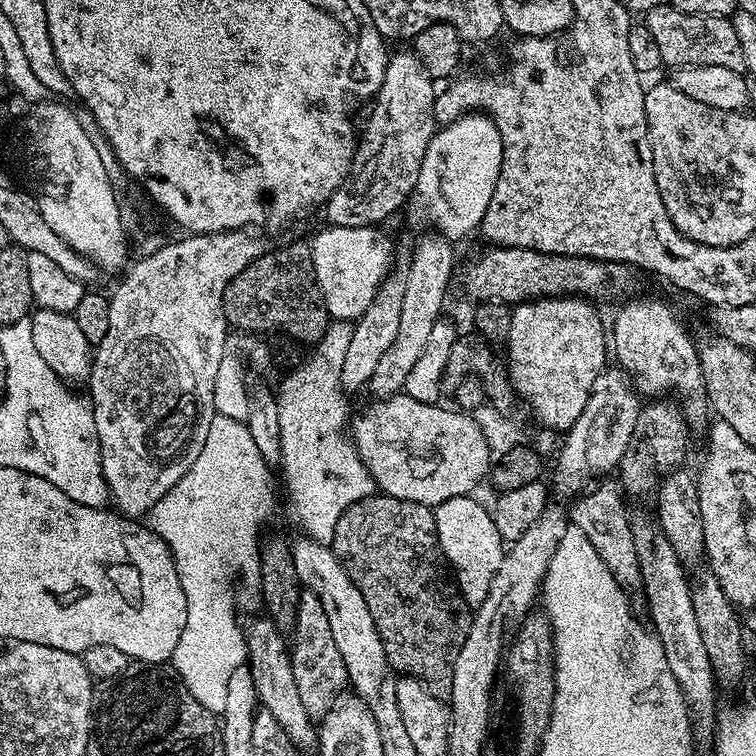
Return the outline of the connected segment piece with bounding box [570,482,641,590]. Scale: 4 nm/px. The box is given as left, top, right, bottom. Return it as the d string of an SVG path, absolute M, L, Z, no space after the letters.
M600 482L592 486L597 486L597 488L589 487L587 491L580 494L585 494L585 496L580 496L573 502L572 508L570 504L570 524L571 527L582 530L582 534L586 534L586 538L590 538L590 546L594 546L594 550L598 550L602 562L606 562L606 566L614 574L620 588L625 590L639 589L641 583L638 554L634 550L630 512L624 509L626 496L615 483L612 483L613 485L604 483L608 482Z

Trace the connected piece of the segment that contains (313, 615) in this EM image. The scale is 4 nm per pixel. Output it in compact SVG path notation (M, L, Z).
M307 590L301 591L300 601L296 606L296 625L290 633L290 655L294 682L298 686L302 706L306 706L306 714L313 722L319 722L327 712L331 712L349 683L346 662L342 662L342 654L334 643L334 634L330 631L326 610L322 610L322 602L318 602L316 595Z

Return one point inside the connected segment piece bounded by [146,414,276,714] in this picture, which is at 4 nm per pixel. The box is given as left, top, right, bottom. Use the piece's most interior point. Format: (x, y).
(211, 519)

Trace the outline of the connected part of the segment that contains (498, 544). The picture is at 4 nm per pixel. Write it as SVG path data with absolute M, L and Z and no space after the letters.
M457 498L442 502L435 509L436 529L440 532L440 548L448 561L449 569L454 573L456 587L464 595L465 602L470 606L480 604L486 598L486 590L490 582L494 582L494 574L498 566L502 566L502 558L506 551L506 542L496 532L494 518L487 507L480 508L480 504L473 498Z

